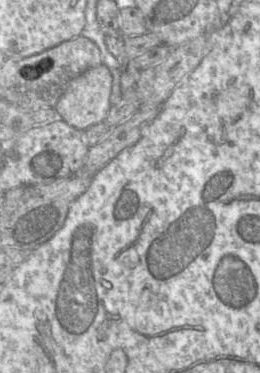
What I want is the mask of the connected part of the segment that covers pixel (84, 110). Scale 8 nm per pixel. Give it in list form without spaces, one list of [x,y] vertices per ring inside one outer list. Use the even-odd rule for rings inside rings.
[[[107,66],[90,68],[69,82],[54,108],[68,125],[83,131],[105,121],[111,107],[112,86],[113,75]]]

